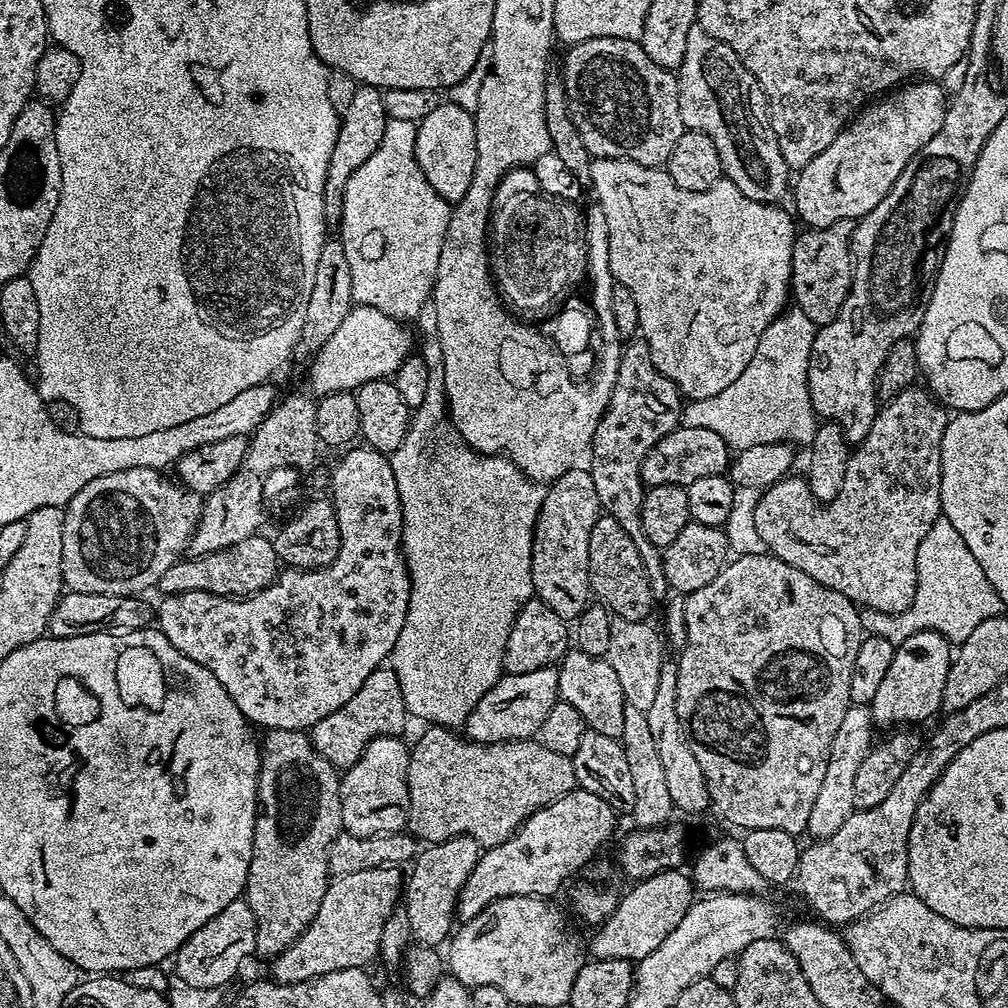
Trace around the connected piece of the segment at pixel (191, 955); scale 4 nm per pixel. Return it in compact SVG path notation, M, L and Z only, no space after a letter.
M241 898L230 902L230 905L226 906L225 910L220 911L214 918L210 918L210 921L206 922L204 926L200 926L198 930L179 947L176 951L176 955L172 958L172 963L174 963L174 969L172 970L176 976L183 979L185 983L193 985L193 987L223 989L237 974L238 970L249 956L251 958L255 953L256 944L257 919L254 918L254 912L248 902Z

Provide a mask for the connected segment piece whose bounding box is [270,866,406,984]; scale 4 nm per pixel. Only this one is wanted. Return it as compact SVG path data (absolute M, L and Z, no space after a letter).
M389 866L374 870L358 870L358 874L335 877L322 898L322 906L318 906L318 914L314 914L314 922L306 926L304 933L282 955L271 957L271 979L277 984L297 984L309 980L311 976L321 976L347 968L364 968L371 960L375 961L380 951L382 926L386 926L386 918L390 918L390 914L402 900L402 889L406 880L402 872L400 876L400 872L399 867Z

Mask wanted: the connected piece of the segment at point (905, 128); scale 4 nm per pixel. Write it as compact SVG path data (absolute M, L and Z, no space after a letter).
M932 78L908 82L889 91L883 98L869 103L848 127L838 134L838 138L834 138L834 142L830 142L830 146L826 146L826 150L822 150L822 154L814 158L814 162L799 169L797 176L800 177L797 180L795 177L794 180L794 212L801 221L805 220L808 228L825 228L839 220L857 221L870 210L874 210L874 206L878 206L882 198L886 198L886 194L892 189L894 182L898 182L902 170L906 170L918 150L922 150L922 146L926 146L926 142L930 142L930 138L934 138L934 134L942 130L942 118L948 109L949 97L946 92L944 96L943 90L936 84L939 83Z

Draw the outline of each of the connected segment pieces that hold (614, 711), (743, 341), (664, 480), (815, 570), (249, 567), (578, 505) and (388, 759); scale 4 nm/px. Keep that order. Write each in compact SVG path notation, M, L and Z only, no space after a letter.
M569 650L560 661L558 671L560 699L570 702L570 706L574 706L574 710L578 710L578 714L582 714L582 718L587 722L591 731L619 740L622 726L626 723L625 702L622 694L622 682L618 682L618 674L615 672L614 666L610 666L608 659L603 656L591 656L579 650Z
M593 159L590 174L592 175L591 191L596 191L595 203L606 214L612 279L615 283L626 286L630 294L634 294L640 323L638 332L648 344L654 366L666 378L670 378L670 382L674 382L679 389L681 397L688 400L714 398L714 394L722 394L722 390L726 390L726 386L730 386L730 382L734 382L734 378L738 378L738 374L746 370L750 358L754 358L754 350L758 350L758 342L766 326L770 326L770 322L774 322L776 317L785 311L784 303L789 303L792 286L792 251L798 235L797 221L793 213L789 209L788 213L786 209L780 208L784 206L779 203L763 204L754 202L754 198L746 198L746 194L742 194L742 190L738 190L738 186L734 186L734 182L726 178L721 178L717 184L710 186L710 190L695 192L682 190L682 186L678 186L663 167L651 168L629 160L598 159Z
M681 426L663 436L650 450L650 454L646 454L640 476L648 488L667 484L687 488L690 482L698 482L698 478L723 476L729 467L730 449L721 435L714 430L702 430L702 426Z
M924 386L903 388L896 396L891 397L887 403L888 405L885 408L883 405L879 409L874 426L867 438L864 439L864 443L851 453L851 460L846 470L845 485L842 486L842 490L838 492L837 497L834 497L828 503L821 503L816 500L811 492L807 479L803 475L796 476L797 474L792 474L778 481L774 486L763 489L757 502L756 524L758 534L764 542L765 549L771 555L777 556L779 560L794 566L798 570L802 570L802 574L810 574L810 578L814 578L814 582L818 582L830 590L838 590L838 594L850 598L861 609L896 615L899 612L906 611L915 602L916 587L919 584L918 548L921 546L923 538L929 533L930 528L942 516L940 506L940 479L942 478L940 447L942 446L944 431L950 419L950 412Z
M264 534L250 538L242 538L242 542L234 542L234 546L226 546L224 550L214 550L210 554L188 556L174 562L166 574L162 574L158 588L164 596L177 596L187 592L209 592L215 596L243 598L269 588L276 581L282 565L276 557L271 539Z
M573 466L566 474L551 481L544 493L544 501L536 519L536 531L532 534L532 590L554 614L566 622L575 621L587 610L594 593L590 582L590 530L602 515L600 495L594 490L594 478L587 467Z
M379 736L366 746L354 766L343 769L340 777L343 831L355 836L377 836L402 832L408 826L408 757L410 748L399 736Z

